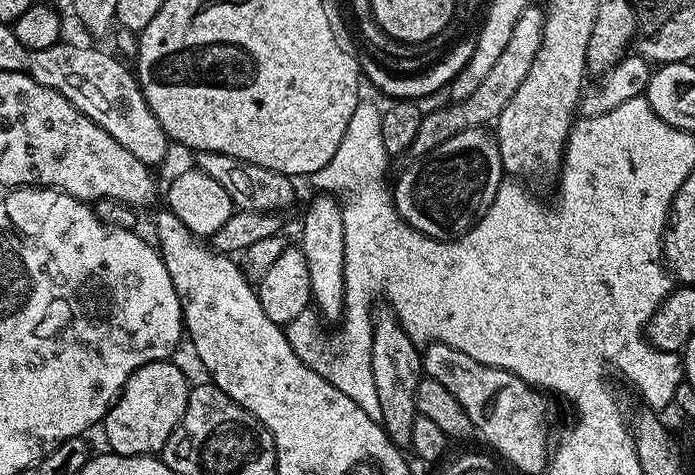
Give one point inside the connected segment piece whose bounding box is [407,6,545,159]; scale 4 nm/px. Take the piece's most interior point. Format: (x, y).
(490, 97)

